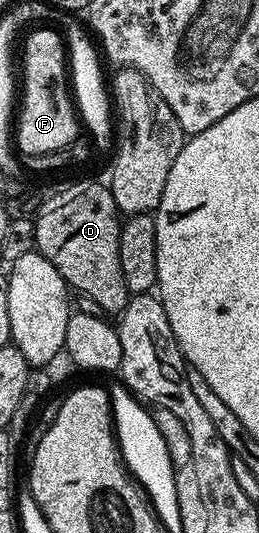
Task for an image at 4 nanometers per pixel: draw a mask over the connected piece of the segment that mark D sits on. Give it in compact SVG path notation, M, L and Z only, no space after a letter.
M78 181L67 189L62 189L58 194L54 193L49 198L34 221L36 227L36 249L44 254L48 263L60 271L60 275L66 280L67 286L75 294L88 296L94 299L102 308L103 314L121 314L126 304L130 302L131 294L124 283L122 264L120 263L120 239L122 225L120 214L114 197L105 184L98 181Z

